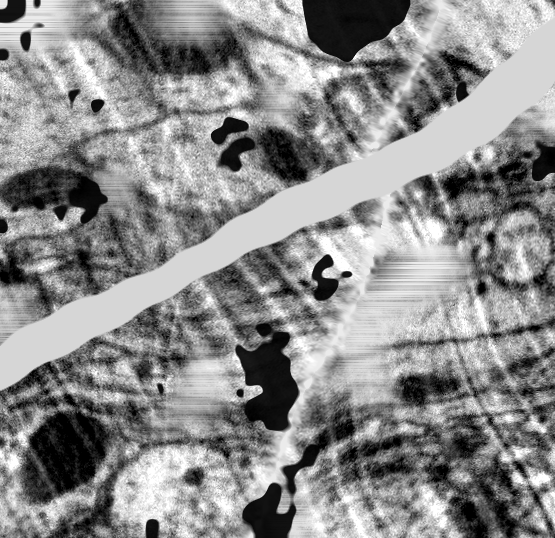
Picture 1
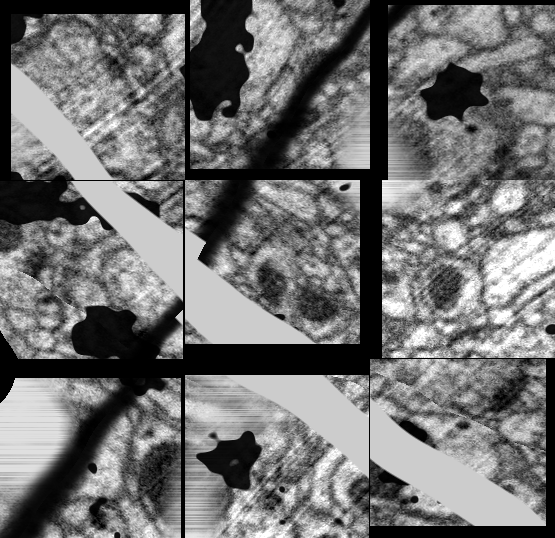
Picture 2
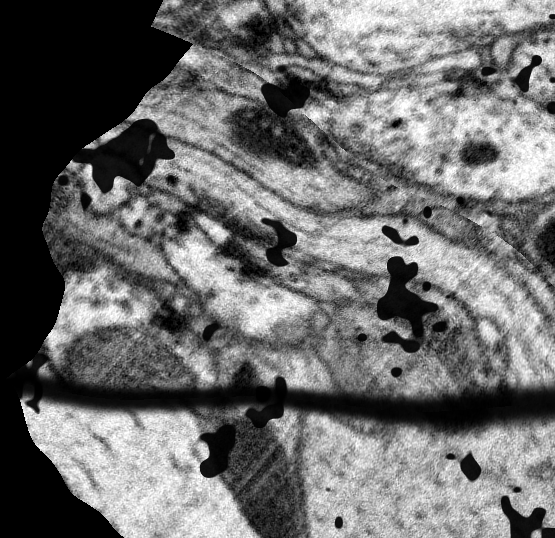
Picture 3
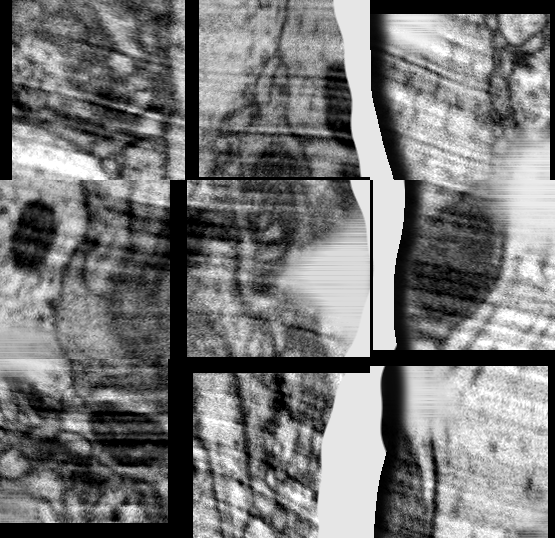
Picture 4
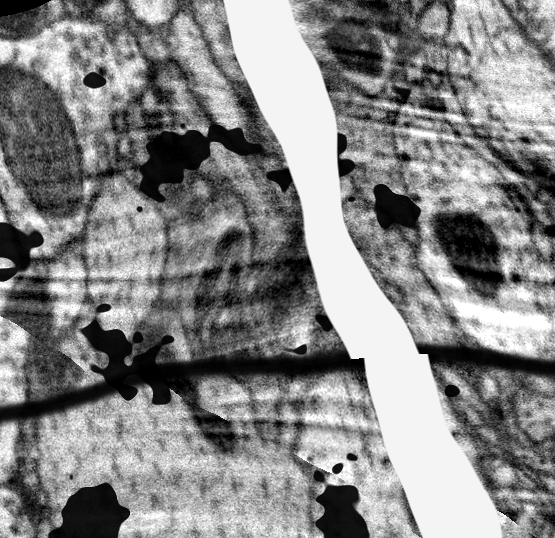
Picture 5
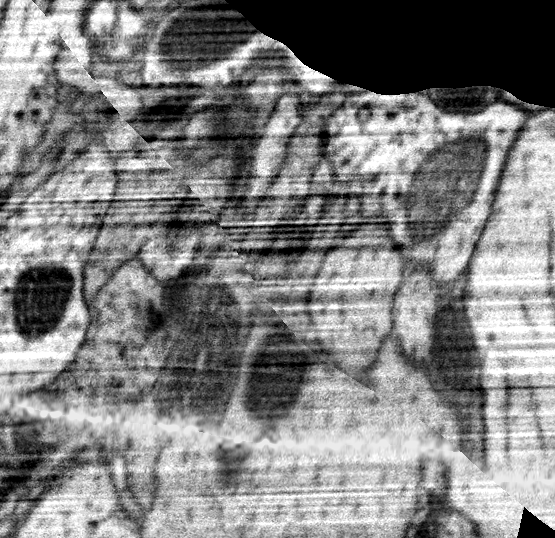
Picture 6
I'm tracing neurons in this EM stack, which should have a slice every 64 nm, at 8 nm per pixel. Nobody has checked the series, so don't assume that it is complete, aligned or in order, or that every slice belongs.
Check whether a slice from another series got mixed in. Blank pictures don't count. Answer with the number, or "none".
2

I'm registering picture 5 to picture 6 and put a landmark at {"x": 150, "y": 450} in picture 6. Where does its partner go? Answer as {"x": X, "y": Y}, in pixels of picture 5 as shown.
{"x": 262, "y": 383}

